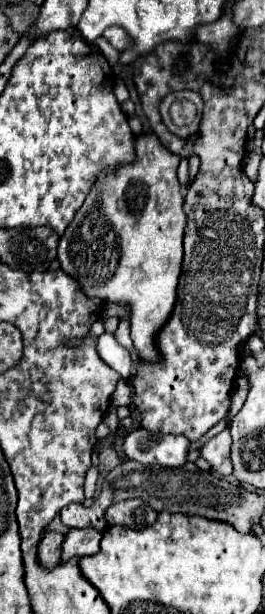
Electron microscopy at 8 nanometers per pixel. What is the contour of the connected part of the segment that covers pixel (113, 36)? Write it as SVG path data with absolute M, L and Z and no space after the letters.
M107 28L107 30L103 32L103 36L105 36L105 40L107 40L113 48L117 48L119 52L129 44L129 38L127 38L127 34L125 34L123 28Z

